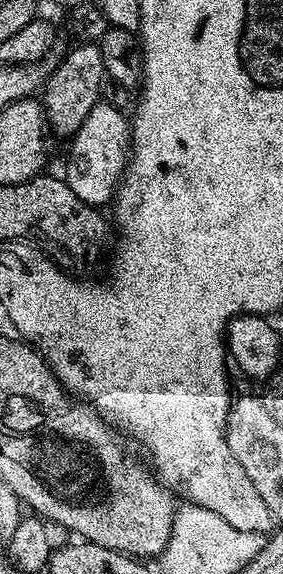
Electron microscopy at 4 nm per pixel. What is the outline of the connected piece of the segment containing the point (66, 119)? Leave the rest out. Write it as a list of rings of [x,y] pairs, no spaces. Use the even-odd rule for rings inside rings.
[[[80,43],[75,46],[47,74],[42,86],[42,104],[44,116],[49,130],[52,129],[63,139],[70,139],[82,127],[82,119],[90,115],[90,107],[97,105],[101,98],[101,85],[106,80],[104,64],[102,63],[102,51],[99,44]]]

